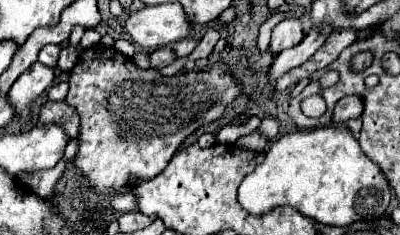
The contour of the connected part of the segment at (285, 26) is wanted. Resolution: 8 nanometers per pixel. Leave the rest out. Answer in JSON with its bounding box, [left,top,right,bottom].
[270,17,304,53]

